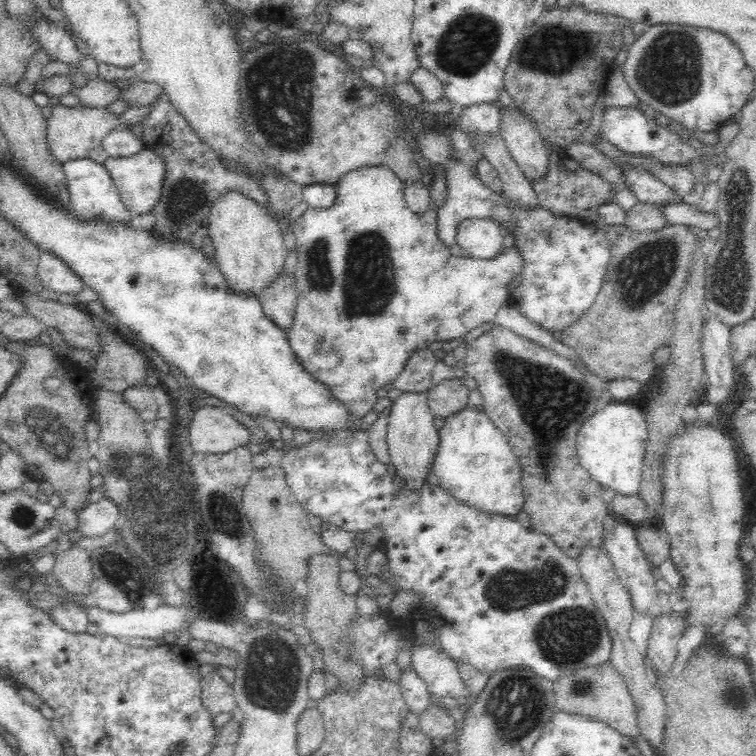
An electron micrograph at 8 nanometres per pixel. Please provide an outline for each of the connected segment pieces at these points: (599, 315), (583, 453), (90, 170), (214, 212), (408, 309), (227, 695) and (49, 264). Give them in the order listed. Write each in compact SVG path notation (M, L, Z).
M602 223L598 228L609 245L610 258L605 278L594 302L572 324L564 326L556 335L566 344L600 382L631 376L646 382L657 372L654 353L671 342L674 330L674 309L687 278L688 256L697 240L694 229L683 224L670 224L660 231L634 231L628 224Z
M609 402L582 422L576 434L575 447L581 465L597 484L613 489L616 494L630 495L639 493L645 467L646 441L644 412L634 404Z
M89 157L67 160L62 163L65 177L67 178L66 187L71 193L71 212L78 218L90 218L94 216L102 216L110 218L110 220L126 221L132 218L127 212L118 189L115 187L113 178L108 169Z
M230 188L216 196L209 207L207 220L208 225L204 231L212 239L218 267L236 289L259 293L271 278L283 270L288 251L283 244L276 220L254 199L237 188Z
M384 164L376 166L362 166L347 172L337 183L336 202L332 208L312 209L311 207L296 219L294 235L296 235L296 247L298 248L298 264L296 265L297 294L294 314L290 320L290 326L286 328L286 336L295 359L302 366L302 370L311 378L316 379L326 387L326 394L342 406L346 413L347 424L358 424L365 414L374 410L378 397L376 392L380 388L389 388L392 382L400 376L405 362L420 350L433 342L452 341L453 339L468 334L472 328L478 328L484 322L495 320L498 308L509 300L507 289L512 279L521 276L526 270L524 251L513 246L503 254L493 259L475 259L468 256L452 256L448 246L440 240L438 235L438 222L430 217L423 217L413 211L407 210L402 194L402 179Z
M213 668L202 680L202 703L206 709L217 715L228 713L237 708L234 701L233 687L220 675L218 669Z
M42 253L35 269L35 279L42 287L47 287L56 294L75 294L83 290L84 285L78 276L71 272L66 264L56 256Z

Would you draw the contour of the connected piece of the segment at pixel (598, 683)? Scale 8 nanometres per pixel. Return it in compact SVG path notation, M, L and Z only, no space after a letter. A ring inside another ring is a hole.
M609 662L598 666L587 666L561 676L553 682L552 689L556 696L556 709L578 714L587 719L595 719L634 742L640 739L646 741L638 721L638 706L630 695L622 673Z

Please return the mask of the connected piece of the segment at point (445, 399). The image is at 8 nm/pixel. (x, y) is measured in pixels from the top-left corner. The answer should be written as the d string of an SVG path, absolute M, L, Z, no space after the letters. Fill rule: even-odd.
M461 378L440 381L428 390L427 401L435 417L456 414L468 406L471 389L464 385Z

